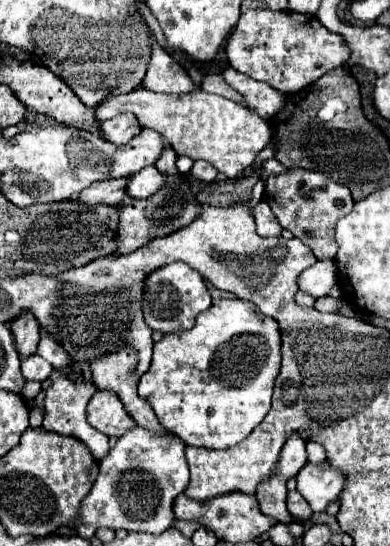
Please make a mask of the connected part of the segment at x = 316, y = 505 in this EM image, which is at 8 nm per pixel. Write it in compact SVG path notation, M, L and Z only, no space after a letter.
M328 461L318 465L306 463L296 475L296 491L308 501L312 513L322 513L330 503L338 501L338 495L344 489L344 473L334 469Z

